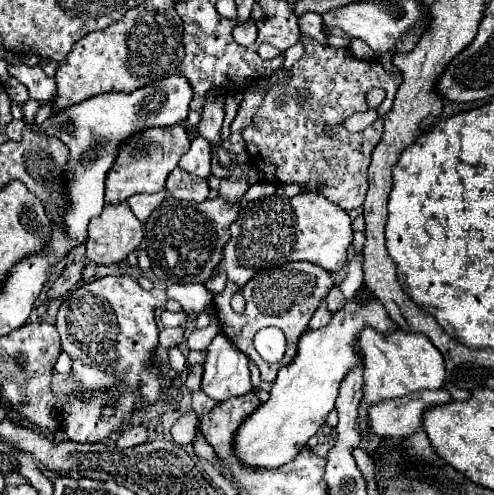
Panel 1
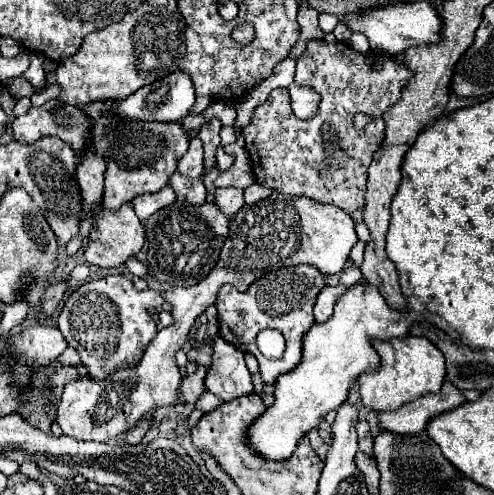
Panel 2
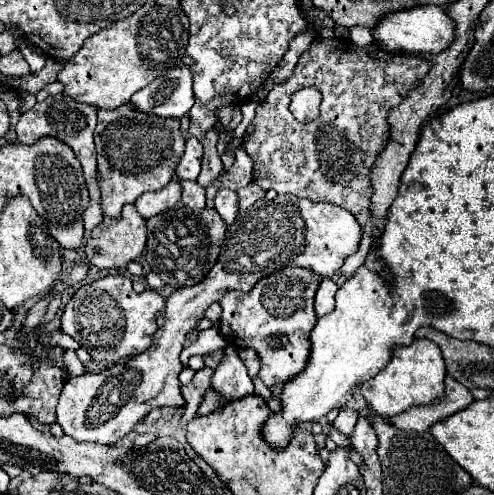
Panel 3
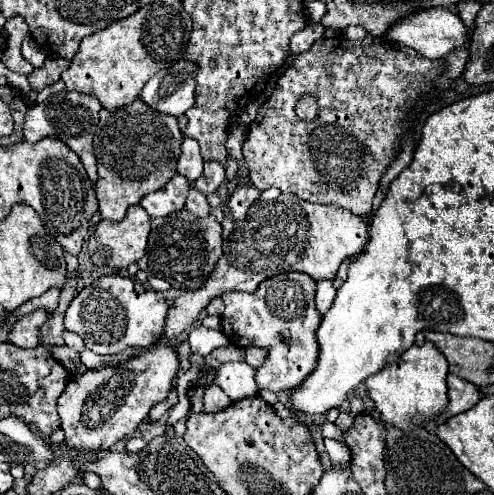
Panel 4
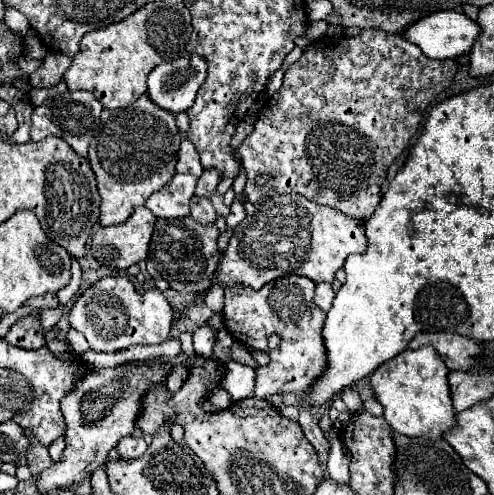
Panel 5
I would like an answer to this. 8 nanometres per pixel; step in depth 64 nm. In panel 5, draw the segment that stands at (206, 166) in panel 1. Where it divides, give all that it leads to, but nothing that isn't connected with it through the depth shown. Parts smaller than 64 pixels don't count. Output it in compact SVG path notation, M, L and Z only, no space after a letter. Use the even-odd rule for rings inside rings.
M182 140L180 152L178 152L178 162L176 162L176 172L190 172L194 176L202 174L200 166L200 156L190 140Z

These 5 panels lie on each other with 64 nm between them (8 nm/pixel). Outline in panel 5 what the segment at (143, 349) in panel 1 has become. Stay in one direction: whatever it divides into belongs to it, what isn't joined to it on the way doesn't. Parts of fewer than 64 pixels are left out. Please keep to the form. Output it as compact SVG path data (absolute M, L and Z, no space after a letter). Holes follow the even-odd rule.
M110 276L98 280L76 300L68 322L74 330L86 336L92 350L118 352L132 344L162 344L172 330L174 312L160 290L146 290L144 294L136 294L134 284L128 278Z

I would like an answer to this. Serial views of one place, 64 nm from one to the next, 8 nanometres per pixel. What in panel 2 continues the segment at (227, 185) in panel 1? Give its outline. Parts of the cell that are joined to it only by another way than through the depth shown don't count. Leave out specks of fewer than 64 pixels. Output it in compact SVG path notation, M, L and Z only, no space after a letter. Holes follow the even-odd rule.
M218 188L216 190L216 204L226 216L232 218L244 206L242 190L240 188Z

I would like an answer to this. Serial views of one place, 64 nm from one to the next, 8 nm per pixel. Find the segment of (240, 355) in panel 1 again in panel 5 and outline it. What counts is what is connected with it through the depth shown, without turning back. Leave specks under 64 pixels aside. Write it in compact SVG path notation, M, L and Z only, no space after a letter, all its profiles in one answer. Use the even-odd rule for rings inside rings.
M228 362L226 364L226 376L222 380L222 388L234 398L244 400L254 396L252 392L252 368L244 366L240 362Z

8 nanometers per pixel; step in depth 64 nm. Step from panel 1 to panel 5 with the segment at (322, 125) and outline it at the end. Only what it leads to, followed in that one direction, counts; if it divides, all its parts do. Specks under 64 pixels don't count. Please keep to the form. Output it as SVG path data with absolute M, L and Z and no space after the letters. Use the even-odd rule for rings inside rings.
M362 28L358 36L322 36L318 40L314 40L312 44L308 44L300 56L300 60L296 60L284 74L284 82L282 82L282 88L270 98L268 106L260 112L258 120L256 120L256 126L252 130L252 134L248 134L248 138L242 142L240 146L240 158L242 158L242 166L246 170L246 186L244 186L244 194L248 198L248 202L252 204L260 204L264 200L264 194L268 192L268 188L256 188L254 186L254 178L258 174L270 174L274 176L274 182L272 182L272 190L276 194L302 194L304 198L312 200L312 202L318 202L322 206L330 206L334 210L340 210L344 212L346 216L352 216L356 220L362 220L366 222L374 212L376 208L380 206L380 186L382 182L386 180L386 174L390 170L390 166L398 160L398 156L402 156L402 152L408 148L412 136L416 136L416 130L420 126L420 122L424 120L424 110L436 102L438 94L442 94L454 74L458 72L460 64L456 60L432 60L428 56L424 56L424 52L404 40L402 34L386 34L384 30L378 30L378 28Z

